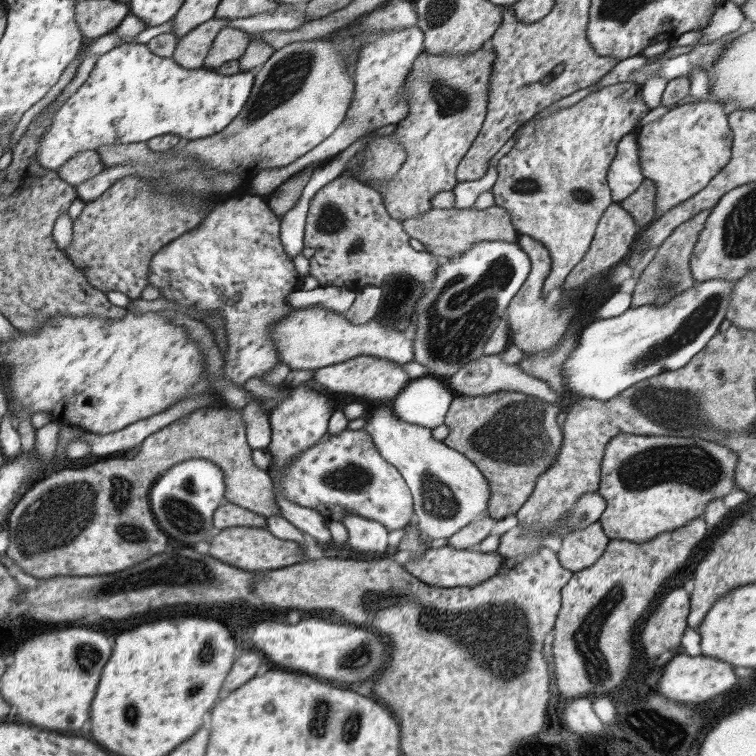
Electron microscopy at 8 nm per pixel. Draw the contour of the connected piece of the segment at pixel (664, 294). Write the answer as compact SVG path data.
M708 210L696 214L687 222L677 226L663 244L660 244L655 250L654 256L652 256L652 259L646 264L645 269L640 274L630 307L660 306L666 303L668 299L672 299L672 297L695 285L696 280L693 278L692 270L690 270L690 257L692 257L692 249L694 249L694 245L698 241L698 233L704 229L704 223L706 223L710 214L711 212Z

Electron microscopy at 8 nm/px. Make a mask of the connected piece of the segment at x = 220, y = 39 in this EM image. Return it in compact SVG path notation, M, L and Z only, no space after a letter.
M231 27L222 28L216 34L216 38L208 50L203 68L217 70L222 64L226 64L230 60L239 60L240 56L246 52L250 41L248 33L243 30Z

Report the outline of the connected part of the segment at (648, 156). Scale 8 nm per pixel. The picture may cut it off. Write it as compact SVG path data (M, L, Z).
M711 99L705 101L695 101L694 103L687 103L678 107L673 107L672 109L668 109L668 111L663 116L660 116L660 118L658 118L657 120L644 125L638 130L639 166L644 179L650 180L656 188L656 199L654 199L655 210L653 210L654 215L651 223L643 229L647 230L649 226L652 226L652 224L656 223L659 219L662 219L663 215L666 215L670 210L678 207L680 202L684 202L684 200L692 198L694 194L704 189L720 173L720 170L723 170L724 166L728 165L728 162L731 160L733 136L734 134L732 132L731 126L729 125L728 111L724 108L722 103L718 102L718 100Z

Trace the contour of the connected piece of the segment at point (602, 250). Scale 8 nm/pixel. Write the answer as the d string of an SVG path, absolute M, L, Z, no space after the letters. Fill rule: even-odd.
M612 203L604 212L596 234L593 236L588 252L582 257L582 260L571 270L569 276L565 279L562 289L565 292L574 291L577 287L582 286L589 281L595 274L610 269L620 260L624 260L630 253L631 246L638 238L641 232L638 224L628 215L628 212L619 206L619 203Z

